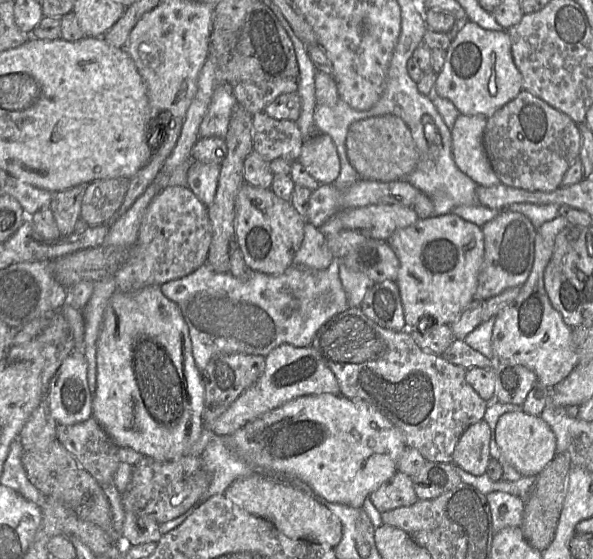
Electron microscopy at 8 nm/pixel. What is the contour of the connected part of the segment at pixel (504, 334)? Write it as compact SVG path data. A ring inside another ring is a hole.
M558 215L536 230L534 261L526 282L516 299L495 316L491 345L494 359L525 366L537 376L544 387L553 387L577 366L577 354L572 343L572 328L552 306L544 288L544 271L549 263L556 236L569 225Z

